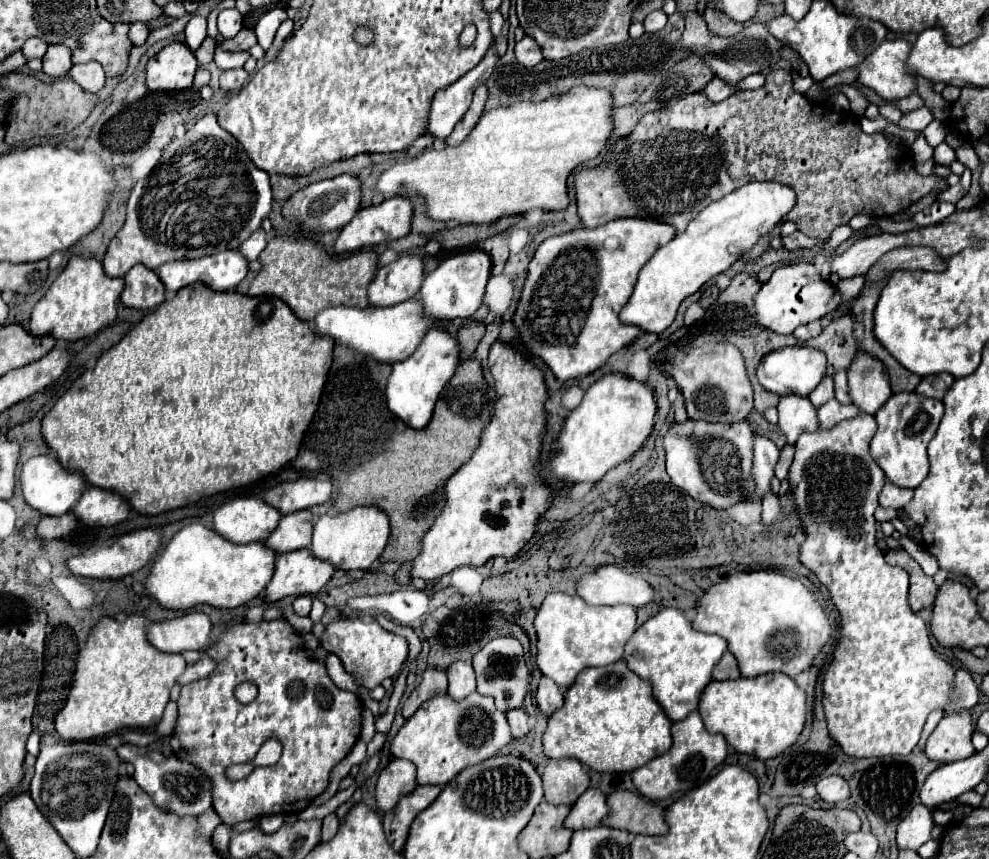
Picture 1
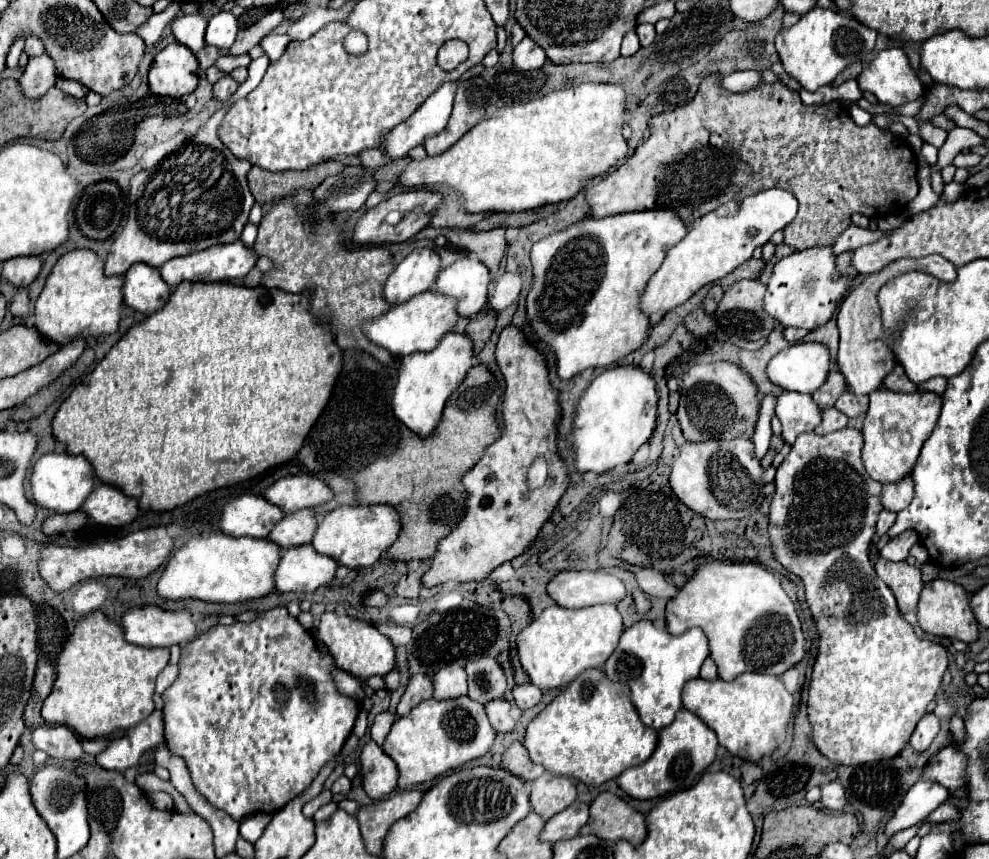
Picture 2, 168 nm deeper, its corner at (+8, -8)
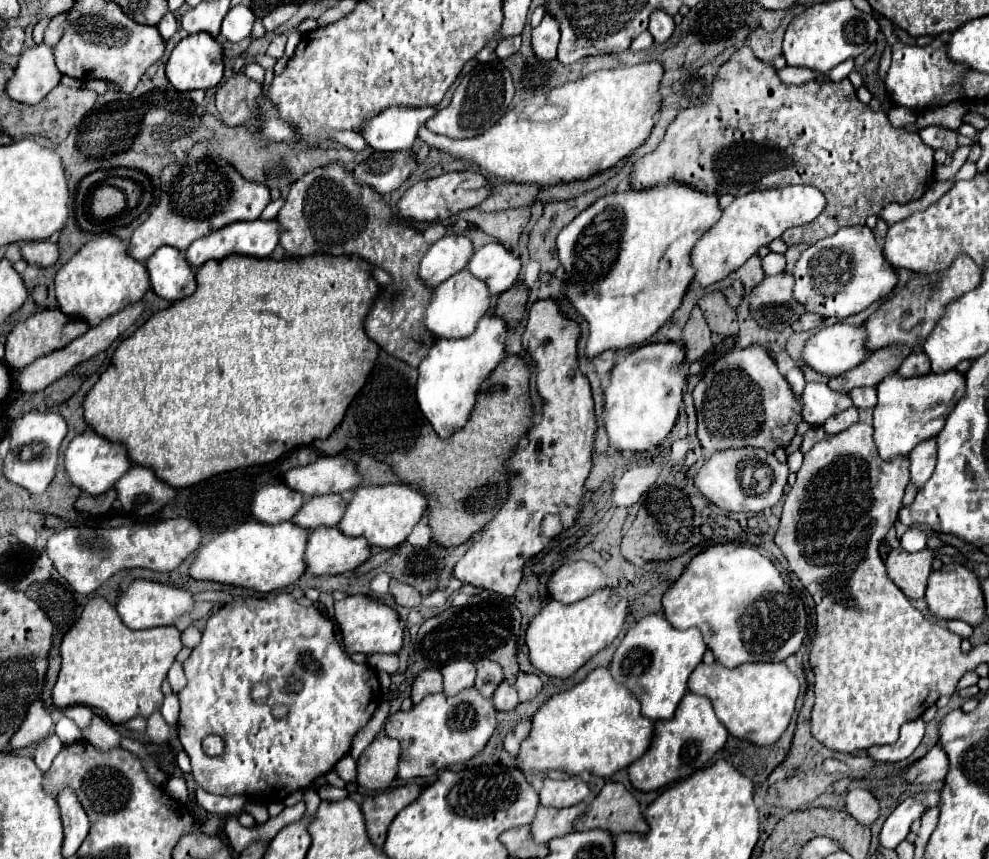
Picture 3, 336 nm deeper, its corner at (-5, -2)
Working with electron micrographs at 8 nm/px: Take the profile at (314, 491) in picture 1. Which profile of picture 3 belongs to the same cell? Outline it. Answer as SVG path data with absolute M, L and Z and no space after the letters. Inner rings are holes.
M320 456L308 466L298 466L286 472L286 484L306 498L320 494L342 494L360 484L360 474L354 464L342 456Z

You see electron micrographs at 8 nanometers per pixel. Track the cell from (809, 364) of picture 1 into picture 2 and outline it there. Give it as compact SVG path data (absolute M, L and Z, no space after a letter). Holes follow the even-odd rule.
M799 342L781 350L767 366L769 378L785 390L811 394L825 384L831 368L829 348L821 342Z

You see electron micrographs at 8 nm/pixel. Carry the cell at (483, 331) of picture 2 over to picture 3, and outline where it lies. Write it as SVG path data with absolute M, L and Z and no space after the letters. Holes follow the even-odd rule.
M514 284L514 288L506 290L506 294L500 294L494 306L494 316L502 318L508 324L508 330L514 330L524 318L526 300L528 300L528 290L524 290L522 284Z

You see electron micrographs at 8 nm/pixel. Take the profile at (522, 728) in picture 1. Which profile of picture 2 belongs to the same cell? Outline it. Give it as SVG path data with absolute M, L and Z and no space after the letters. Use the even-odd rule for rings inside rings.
M491 700L489 704L485 704L485 712L489 716L491 726L497 732L511 732L517 720L517 708L513 704L509 704L507 700Z

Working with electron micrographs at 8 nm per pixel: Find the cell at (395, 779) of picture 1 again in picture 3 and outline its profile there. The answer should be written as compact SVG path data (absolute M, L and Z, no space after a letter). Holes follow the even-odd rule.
M378 738L358 760L358 782L368 790L388 788L398 772L400 742L394 738Z

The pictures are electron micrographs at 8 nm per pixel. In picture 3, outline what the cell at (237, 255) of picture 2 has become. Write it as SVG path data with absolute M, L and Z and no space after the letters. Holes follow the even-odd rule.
M254 220L254 222L236 222L226 226L224 230L216 230L214 234L208 234L206 238L196 240L186 252L186 262L192 268L200 268L202 264L206 264L208 260L224 260L226 256L232 254L242 254L242 256L252 256L252 258L268 258L272 254L272 250L278 244L278 224L276 220Z

